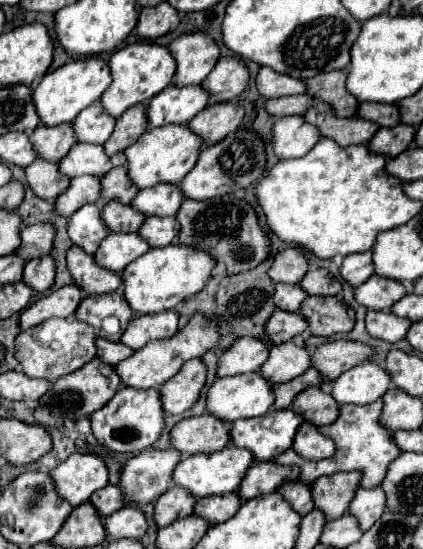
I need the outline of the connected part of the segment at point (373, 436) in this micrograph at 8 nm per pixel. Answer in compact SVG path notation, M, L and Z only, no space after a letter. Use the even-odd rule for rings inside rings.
M382 399L362 405L362 407L360 405L342 405L338 419L326 427L320 427L320 433L330 437L336 443L334 457L320 459L320 461L308 461L308 459L302 459L300 455L294 455L294 451L288 449L282 455L278 455L274 459L274 463L286 465L286 467L300 467L298 481L308 483L308 485L312 485L322 475L334 475L340 471L360 471L362 479L360 479L358 487L364 487L364 489L378 487L378 483L386 475L386 467L400 455L398 447L394 447L394 443L390 439L390 431L382 429L378 423L380 409L382 409Z

